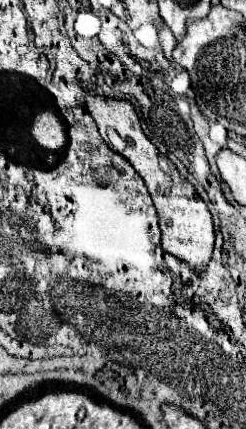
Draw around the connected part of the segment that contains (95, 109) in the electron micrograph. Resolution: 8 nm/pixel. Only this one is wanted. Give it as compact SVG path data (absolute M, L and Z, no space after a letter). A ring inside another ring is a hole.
M88 92L86 108L92 114L104 142L108 142L110 148L112 148L112 144L106 134L108 128L116 130L118 136L124 140L124 150L120 154L134 166L134 170L140 174L140 178L144 180L144 184L152 196L154 208L158 212L164 252L168 252L168 254L176 256L178 260L182 260L184 264L188 264L196 274L204 272L208 260L212 258L214 228L212 228L212 216L208 212L208 206L198 198L194 186L180 176L176 166L166 156L156 152L158 148L144 136L144 132L140 128L140 120L138 120L134 108L126 100L120 102L114 98L104 98L100 94Z

